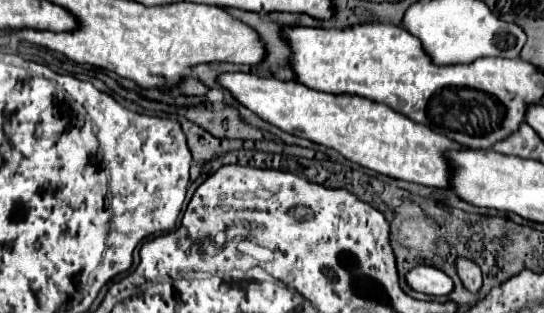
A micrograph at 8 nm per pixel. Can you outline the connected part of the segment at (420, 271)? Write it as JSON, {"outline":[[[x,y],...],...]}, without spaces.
{"outline":[[[415,266],[407,274],[407,282],[411,288],[431,296],[447,296],[455,288],[449,274],[445,274],[435,266]]]}

